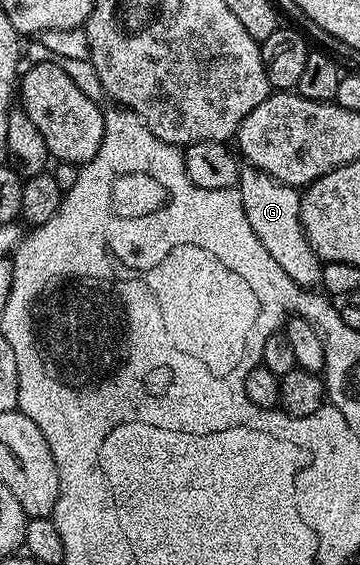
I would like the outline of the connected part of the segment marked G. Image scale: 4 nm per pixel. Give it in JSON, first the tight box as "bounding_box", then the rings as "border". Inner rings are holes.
{"bounding_box":[237,165,323,288],"border":[[[250,165],[240,166],[237,189],[241,193],[241,205],[245,205],[245,217],[249,217],[249,225],[253,233],[257,233],[257,241],[269,249],[269,257],[273,257],[279,269],[293,277],[299,287],[318,288],[323,281],[323,263],[303,232],[300,192]]]}

